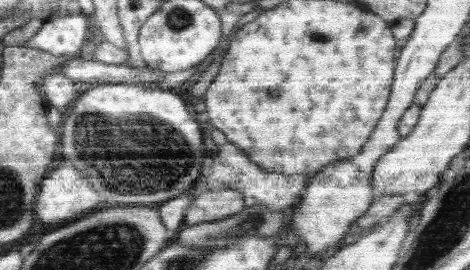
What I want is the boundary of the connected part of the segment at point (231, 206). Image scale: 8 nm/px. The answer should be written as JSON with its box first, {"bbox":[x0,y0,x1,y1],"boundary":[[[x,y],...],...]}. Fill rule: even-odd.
{"bbox":[183,188,246,226],"boundary":[[[223,188],[223,190],[213,190],[213,192],[203,192],[203,196],[199,196],[186,209],[186,214],[183,217],[183,224],[187,226],[195,226],[201,222],[211,222],[213,220],[223,220],[223,218],[233,217],[246,208],[243,201],[243,192],[233,190],[233,188]]]}

